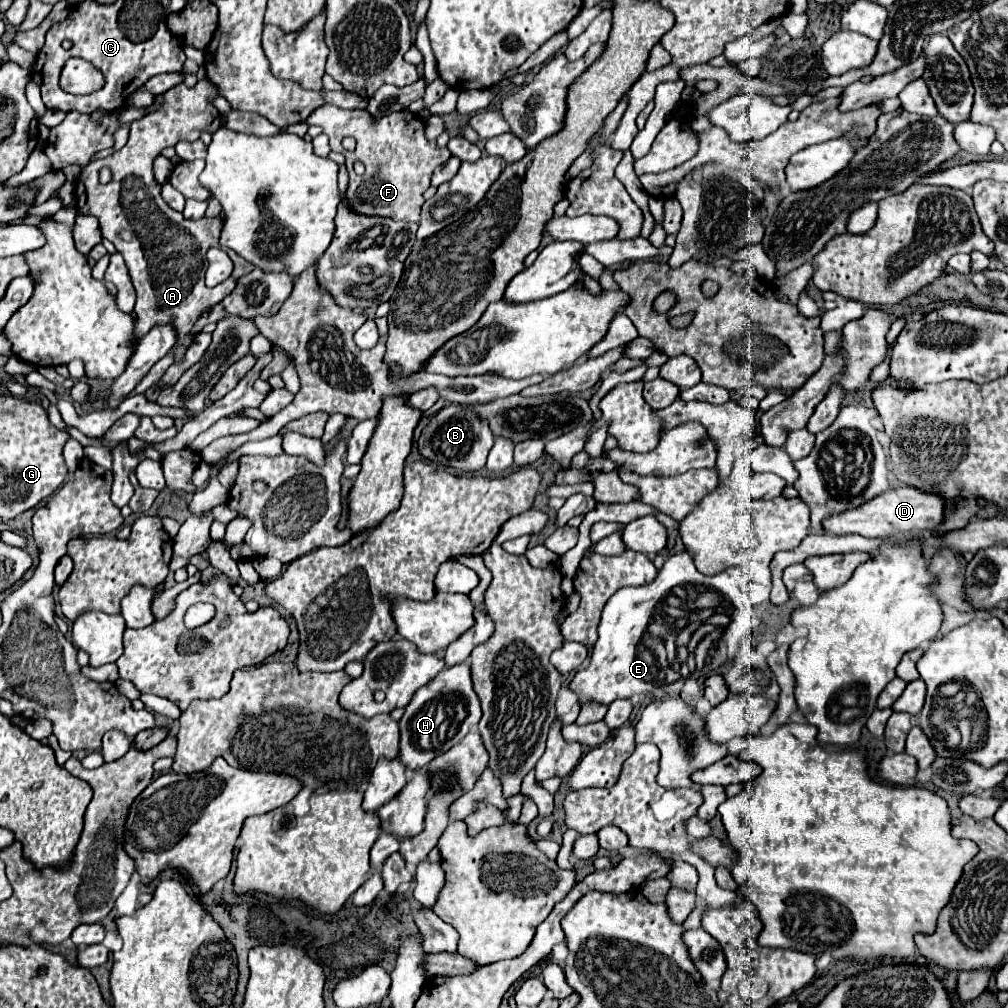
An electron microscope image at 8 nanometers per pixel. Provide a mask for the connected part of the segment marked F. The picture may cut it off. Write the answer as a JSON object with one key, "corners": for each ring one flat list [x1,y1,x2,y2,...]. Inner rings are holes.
{"corners":[[322,105,306,119,306,123,320,125,330,139,330,149,346,157,346,169,350,175,346,197,350,199,354,211,366,215,392,217,394,221,414,223,420,219,420,207,424,203,422,193,430,187,430,175,438,165,446,163,446,159,450,157,448,149,440,149,434,141,426,141,424,121,420,117,412,113,398,113,374,119,368,111,362,109,344,111,334,105],[344,137,356,139,354,153,348,153,340,145],[356,159,366,165,364,175,354,173,352,165]]}

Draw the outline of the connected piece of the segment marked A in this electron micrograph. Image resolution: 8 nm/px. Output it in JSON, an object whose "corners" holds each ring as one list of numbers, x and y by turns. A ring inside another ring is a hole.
{"corners":[[210,79,198,81,194,89,188,89,184,83,168,89,154,97,154,103,148,107,150,111,130,123,128,143,110,157,100,161,92,161,76,179,76,207,82,215,94,215,100,221,102,237,112,241,122,253,132,285,138,293,136,301,136,323,134,323,134,339,136,343,158,325,170,323,176,329,176,345,172,349,174,363,184,359,186,349,194,341,192,327,200,319,200,315,220,303,226,295,230,295,236,287,236,281,248,275,254,265,246,263,246,259,232,253,234,273,224,283,208,289,204,285,204,271,208,267,206,251,210,247,220,247,218,237,222,229,222,219,198,219,184,223,184,217,170,209,160,195,160,183,152,175,152,161,160,155,164,147,174,147,180,139,196,141,200,133,214,133,222,127,224,117,214,107,212,99,218,97,218,91],[102,167,112,171,112,181,102,185,98,181,98,173]]}

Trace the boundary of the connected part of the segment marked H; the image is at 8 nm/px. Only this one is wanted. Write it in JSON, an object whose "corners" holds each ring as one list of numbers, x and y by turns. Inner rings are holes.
{"corners":[[460,663,456,667,442,669,422,691,416,691,400,725,400,759,434,759,438,753,448,751,460,743,472,725,480,721,480,703,470,683,470,665],[450,735,450,737,448,737]]}

